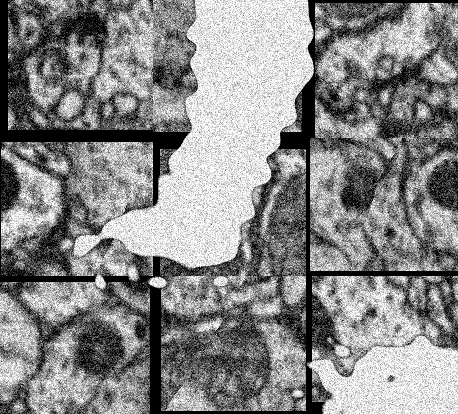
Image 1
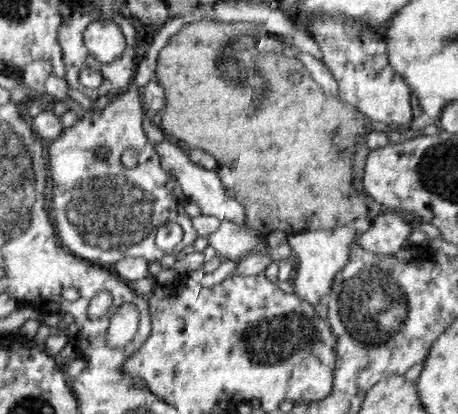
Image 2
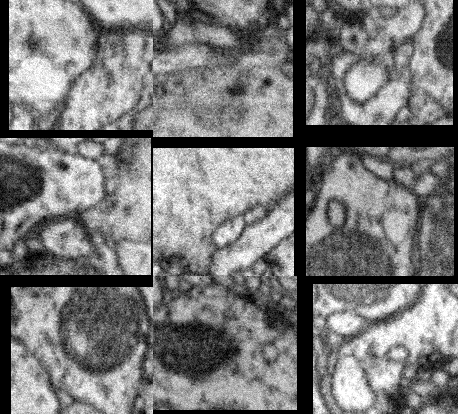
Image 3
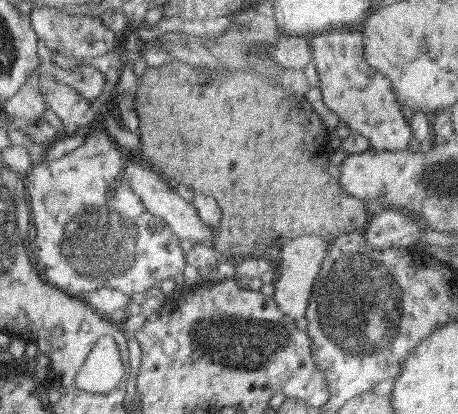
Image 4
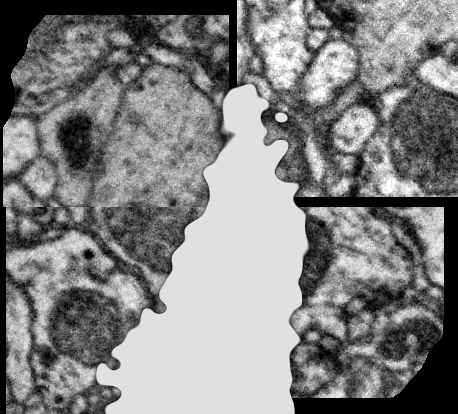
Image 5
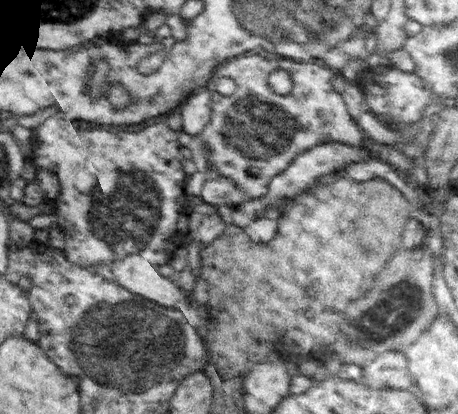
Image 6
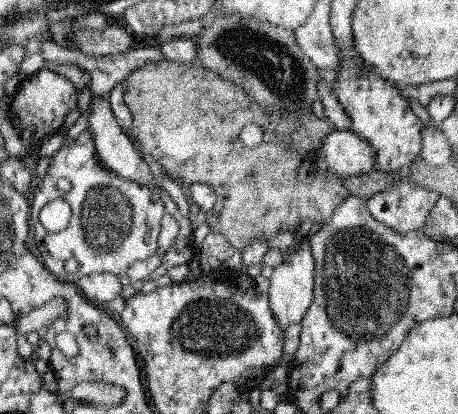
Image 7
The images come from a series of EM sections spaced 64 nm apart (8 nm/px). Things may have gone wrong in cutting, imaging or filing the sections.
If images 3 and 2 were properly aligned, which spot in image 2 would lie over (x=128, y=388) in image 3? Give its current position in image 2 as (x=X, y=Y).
(x=342, y=364)

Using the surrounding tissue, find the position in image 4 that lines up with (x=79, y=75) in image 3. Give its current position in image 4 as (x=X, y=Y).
(x=384, y=77)

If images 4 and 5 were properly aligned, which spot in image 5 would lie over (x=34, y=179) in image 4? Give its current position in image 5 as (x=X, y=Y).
(x=80, y=236)

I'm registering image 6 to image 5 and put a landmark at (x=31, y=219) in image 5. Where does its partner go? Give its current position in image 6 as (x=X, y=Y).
(x=368, y=99)

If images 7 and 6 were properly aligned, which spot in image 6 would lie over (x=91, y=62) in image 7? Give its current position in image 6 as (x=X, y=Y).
(x=420, y=153)

